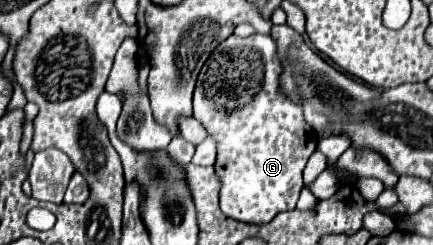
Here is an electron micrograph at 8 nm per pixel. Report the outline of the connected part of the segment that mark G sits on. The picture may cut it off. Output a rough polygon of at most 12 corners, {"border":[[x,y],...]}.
{"border":[[231,35],[197,77],[221,211],[295,209],[317,133],[279,91],[271,35]]}

